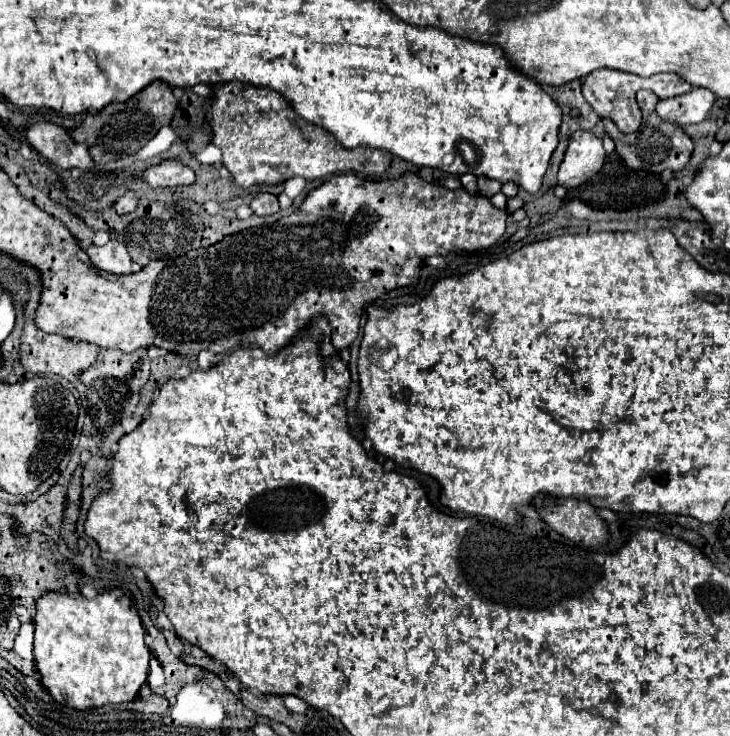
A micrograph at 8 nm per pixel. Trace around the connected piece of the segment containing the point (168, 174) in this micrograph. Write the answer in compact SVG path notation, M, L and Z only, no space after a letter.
M164 159L160 165L152 165L140 173L140 179L152 189L180 187L194 183L194 171L180 159Z

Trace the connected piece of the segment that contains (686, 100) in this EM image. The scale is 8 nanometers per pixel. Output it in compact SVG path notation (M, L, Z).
M694 87L688 95L658 101L656 113L664 121L684 127L688 123L700 123L708 115L712 103L714 103L712 91L708 91L704 87Z

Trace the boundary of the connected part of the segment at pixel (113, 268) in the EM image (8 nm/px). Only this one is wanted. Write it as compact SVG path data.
M108 241L106 245L98 247L98 245L90 245L86 249L86 255L90 257L92 265L100 271L106 273L116 273L116 275L124 275L130 273L132 267L132 259L126 251L126 247L118 241Z

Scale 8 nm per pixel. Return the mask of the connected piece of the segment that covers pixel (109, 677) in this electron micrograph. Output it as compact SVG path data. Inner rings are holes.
M118 589L104 591L104 595L94 599L86 599L82 595L72 599L62 593L46 593L38 601L34 615L34 661L44 689L56 703L86 711L108 703L132 701L148 679L150 651L144 645L144 629L132 599L122 595Z

